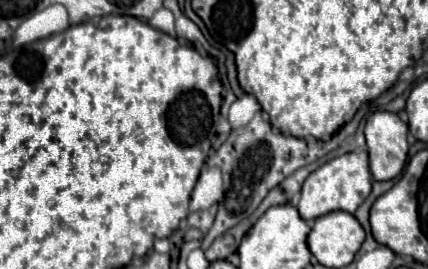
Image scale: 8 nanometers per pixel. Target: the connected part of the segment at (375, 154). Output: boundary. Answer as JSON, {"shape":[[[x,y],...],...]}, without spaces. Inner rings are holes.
{"shape":[[[376,111],[364,129],[370,173],[376,181],[388,181],[402,173],[408,157],[408,125],[390,111]]]}

